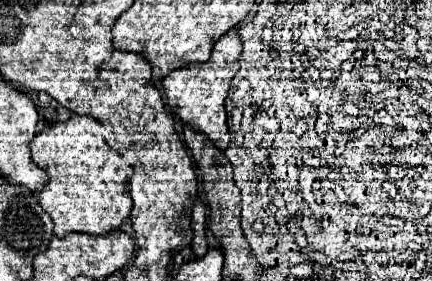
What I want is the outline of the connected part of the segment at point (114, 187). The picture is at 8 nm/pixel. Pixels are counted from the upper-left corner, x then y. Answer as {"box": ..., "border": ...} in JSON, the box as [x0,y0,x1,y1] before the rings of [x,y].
{"box":[30,114,132,238],"border":[[[72,114],[66,122],[46,126],[30,142],[30,150],[34,164],[48,172],[48,184],[40,190],[40,206],[50,214],[58,238],[64,238],[68,232],[106,234],[130,216],[128,182],[132,166],[106,144],[102,124],[92,116]]]}

